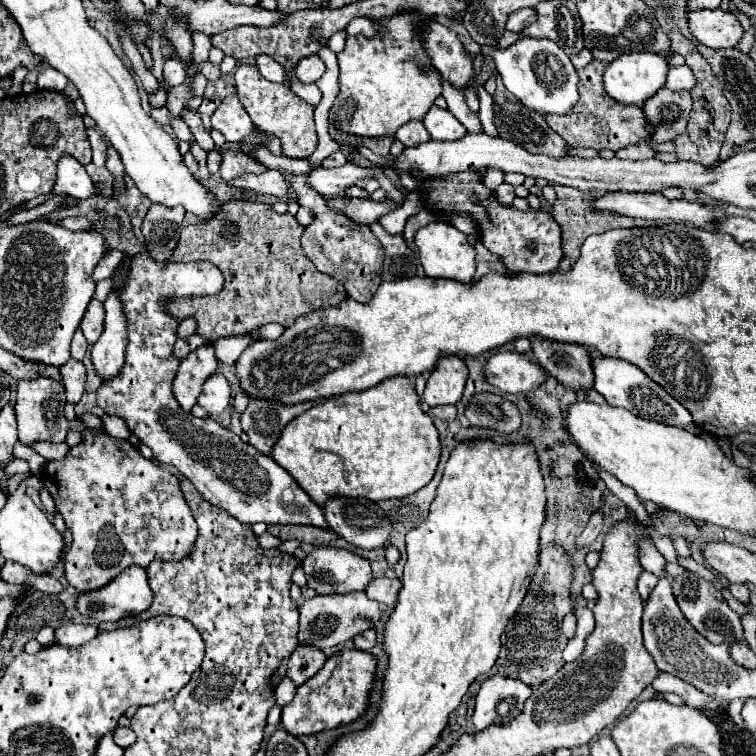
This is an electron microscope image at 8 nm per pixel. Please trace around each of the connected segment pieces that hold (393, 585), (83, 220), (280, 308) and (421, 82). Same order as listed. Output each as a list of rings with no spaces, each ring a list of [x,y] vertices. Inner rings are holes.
[[[379,577],[373,579],[367,587],[367,597],[379,601],[385,609],[393,609],[397,605],[397,593],[401,589],[401,581],[399,579],[387,579],[387,577]]]
[[[65,217],[59,221],[61,227],[65,229],[71,229],[71,231],[87,231],[87,229],[93,229],[93,223],[87,219],[87,217]]]
[[[231,199],[221,209],[223,213],[219,213],[219,217],[211,217],[211,221],[183,227],[179,233],[179,245],[173,251],[173,255],[167,259],[167,263],[209,261],[217,265],[225,277],[225,285],[217,297],[215,295],[213,297],[177,297],[167,301],[167,313],[171,313],[175,319],[183,321],[187,317],[193,317],[197,321],[195,333],[203,335],[207,345],[215,343],[221,337],[247,335],[253,329],[267,323],[279,323],[283,327],[289,327],[295,321],[295,317],[315,309],[335,307],[347,297],[343,285],[333,277],[319,273],[315,265],[309,261],[309,257],[303,253],[299,243],[303,227],[297,223],[297,219],[291,213],[279,215],[269,205],[253,203],[245,199]],[[223,225],[235,225],[237,233],[235,235],[223,233]]]
[[[417,11],[385,17],[381,37],[347,37],[345,49],[337,55],[339,61],[339,95],[329,111],[329,121],[355,135],[381,137],[395,135],[397,129],[411,121],[423,119],[435,99],[441,95],[441,73],[431,65],[431,57],[419,45],[419,29],[427,15]]]

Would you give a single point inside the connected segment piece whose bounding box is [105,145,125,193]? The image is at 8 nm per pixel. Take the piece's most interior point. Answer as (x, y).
(113, 163)

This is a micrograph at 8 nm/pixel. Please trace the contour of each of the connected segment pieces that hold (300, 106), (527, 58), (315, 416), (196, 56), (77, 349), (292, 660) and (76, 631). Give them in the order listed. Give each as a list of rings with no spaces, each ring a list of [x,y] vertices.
[[[239,65],[235,71],[235,87],[255,129],[263,135],[277,137],[281,141],[285,157],[307,159],[315,151],[317,131],[313,123],[313,107],[307,105],[301,97],[297,97],[287,85],[267,81],[259,75],[259,69],[255,65]]]
[[[521,35],[511,47],[499,51],[495,47],[483,47],[483,53],[491,53],[497,63],[497,71],[503,77],[503,85],[513,93],[525,107],[539,113],[567,113],[577,101],[577,71],[569,55],[555,45],[555,41],[525,37]]]
[[[393,377],[367,391],[345,393],[331,401],[323,401],[309,411],[295,417],[281,433],[271,455],[317,503],[323,505],[329,495],[367,497],[379,499],[403,499],[421,487],[425,487],[437,469],[441,457],[441,443],[433,419],[421,411],[419,397],[411,377]]]
[[[195,33],[193,35],[193,61],[203,63],[207,61],[211,51],[211,37],[205,33]]]
[[[77,329],[75,335],[73,335],[73,343],[71,343],[71,357],[77,359],[77,361],[81,361],[83,355],[85,355],[85,351],[87,351],[87,341],[85,341],[81,329]]]
[[[299,645],[295,649],[295,653],[289,657],[289,665],[287,665],[287,677],[299,687],[303,685],[307,679],[311,679],[323,665],[325,665],[327,657],[323,655],[323,651],[315,649],[315,647],[307,647],[307,645]]]
[[[63,625],[55,629],[55,643],[67,645],[67,647],[79,647],[87,641],[91,641],[95,635],[99,633],[99,629],[95,625]]]

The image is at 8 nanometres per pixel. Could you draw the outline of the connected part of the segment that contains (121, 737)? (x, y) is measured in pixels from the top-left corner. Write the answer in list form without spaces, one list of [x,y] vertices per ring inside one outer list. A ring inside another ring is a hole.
[[[117,727],[117,729],[115,729],[115,733],[113,733],[113,741],[115,741],[119,747],[127,749],[129,745],[133,745],[133,743],[135,743],[135,733],[133,733],[131,729]]]

